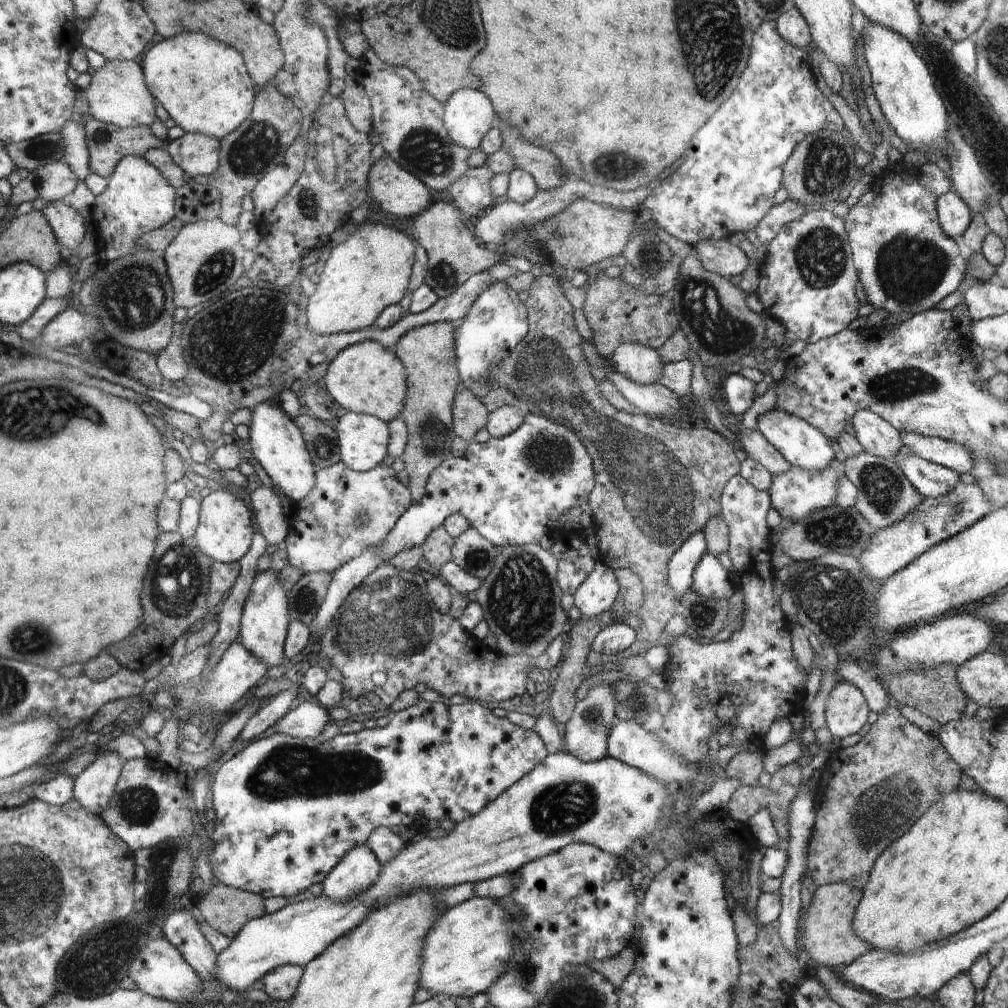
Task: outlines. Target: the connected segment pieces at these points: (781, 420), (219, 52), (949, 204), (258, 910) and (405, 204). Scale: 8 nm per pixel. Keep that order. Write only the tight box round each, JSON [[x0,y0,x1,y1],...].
[[757,409,834,472],[141,32,256,141],[938,188,973,239],[200,883,264,940],[367,155,430,219]]

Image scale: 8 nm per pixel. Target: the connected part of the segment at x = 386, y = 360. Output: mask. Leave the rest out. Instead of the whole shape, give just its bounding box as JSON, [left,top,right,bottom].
[324,340,406,421]

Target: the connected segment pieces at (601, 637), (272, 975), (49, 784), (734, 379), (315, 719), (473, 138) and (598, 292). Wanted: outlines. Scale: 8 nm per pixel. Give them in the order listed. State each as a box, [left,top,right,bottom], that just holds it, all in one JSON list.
[[591,623,636,656],[260,965,302,1001],[27,774,75,806],[722,373,755,421],[276,702,330,739],[444,88,496,149],[582,271,679,358]]

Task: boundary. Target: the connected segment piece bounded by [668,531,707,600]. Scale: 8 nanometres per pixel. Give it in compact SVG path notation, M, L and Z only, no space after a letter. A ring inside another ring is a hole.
M696 532L670 560L668 567L668 584L675 590L679 600L694 587L695 568L707 552L707 540L704 532Z

